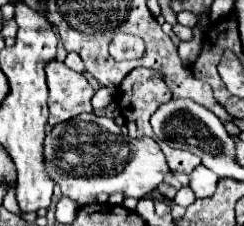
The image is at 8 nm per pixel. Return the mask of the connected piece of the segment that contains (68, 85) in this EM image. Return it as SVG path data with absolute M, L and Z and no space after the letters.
M49 60L45 64L49 86L49 126L75 118L81 112L91 112L91 94L95 90L85 76L69 70L63 62Z

